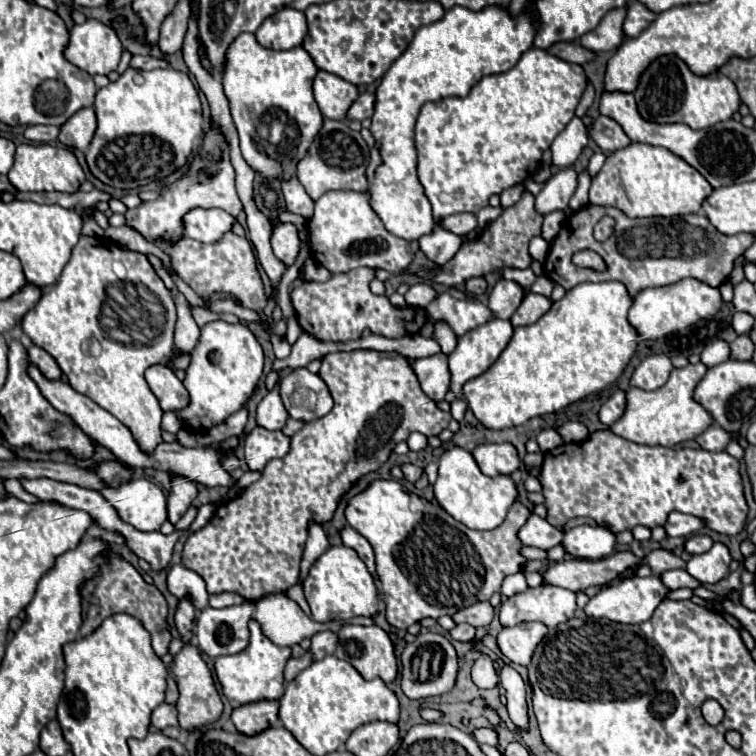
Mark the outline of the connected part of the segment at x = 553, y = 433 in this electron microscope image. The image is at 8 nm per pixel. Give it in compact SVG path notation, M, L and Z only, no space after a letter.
M550 427L550 429L542 429L542 431L538 433L536 441L538 441L538 445L540 445L540 449L542 449L544 453L548 453L548 451L560 447L560 445L564 445L562 435L560 435L556 429L552 429L552 427Z

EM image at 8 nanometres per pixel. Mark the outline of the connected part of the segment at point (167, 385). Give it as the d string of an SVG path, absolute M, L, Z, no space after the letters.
M164 363L152 365L146 371L146 381L152 389L152 393L158 397L162 411L182 411L190 403L190 395L182 381L172 373L172 369L166 369Z

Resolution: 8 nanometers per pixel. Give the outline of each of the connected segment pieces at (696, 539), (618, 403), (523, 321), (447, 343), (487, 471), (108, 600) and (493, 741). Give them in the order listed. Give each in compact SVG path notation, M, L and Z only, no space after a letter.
M694 535L686 541L686 551L692 553L692 555L698 555L698 553L706 553L710 551L714 545L714 539L708 537L708 535Z
M616 391L614 395L610 395L610 399L600 407L598 411L598 419L600 423L604 423L606 427L610 427L626 409L626 397L624 391Z
M532 291L526 293L522 305L516 309L516 313L512 315L512 325L520 327L520 325L532 325L536 323L548 309L552 307L552 301L544 295L536 295Z
M444 321L434 323L434 338L439 343L441 351L445 355L450 355L457 345L457 337Z
M500 443L500 445L478 445L472 451L480 471L488 477L496 475L512 475L520 465L518 451L512 443Z
M114 555L110 559L110 563L100 569L98 577L94 577L92 581L88 581L82 587L82 619L84 619L84 623L80 627L80 637L88 637L102 625L102 621L106 617L116 615L116 613L132 615L134 619L138 619L144 625L144 629L152 635L152 647L158 657L162 657L168 651L172 635L170 635L168 623L166 623L166 617L168 617L166 599L154 585L148 585L130 563L122 561L120 555Z
M480 727L480 729L474 729L472 737L478 741L478 743L488 743L492 747L498 747L498 733L490 727Z

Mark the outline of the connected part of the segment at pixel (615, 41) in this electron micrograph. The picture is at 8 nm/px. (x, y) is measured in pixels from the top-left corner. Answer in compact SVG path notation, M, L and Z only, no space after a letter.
M612 9L610 13L606 13L606 17L600 21L600 25L586 33L584 37L580 37L580 43L590 49L590 51L614 51L622 45L622 41L626 39L622 25L626 19L626 9Z

